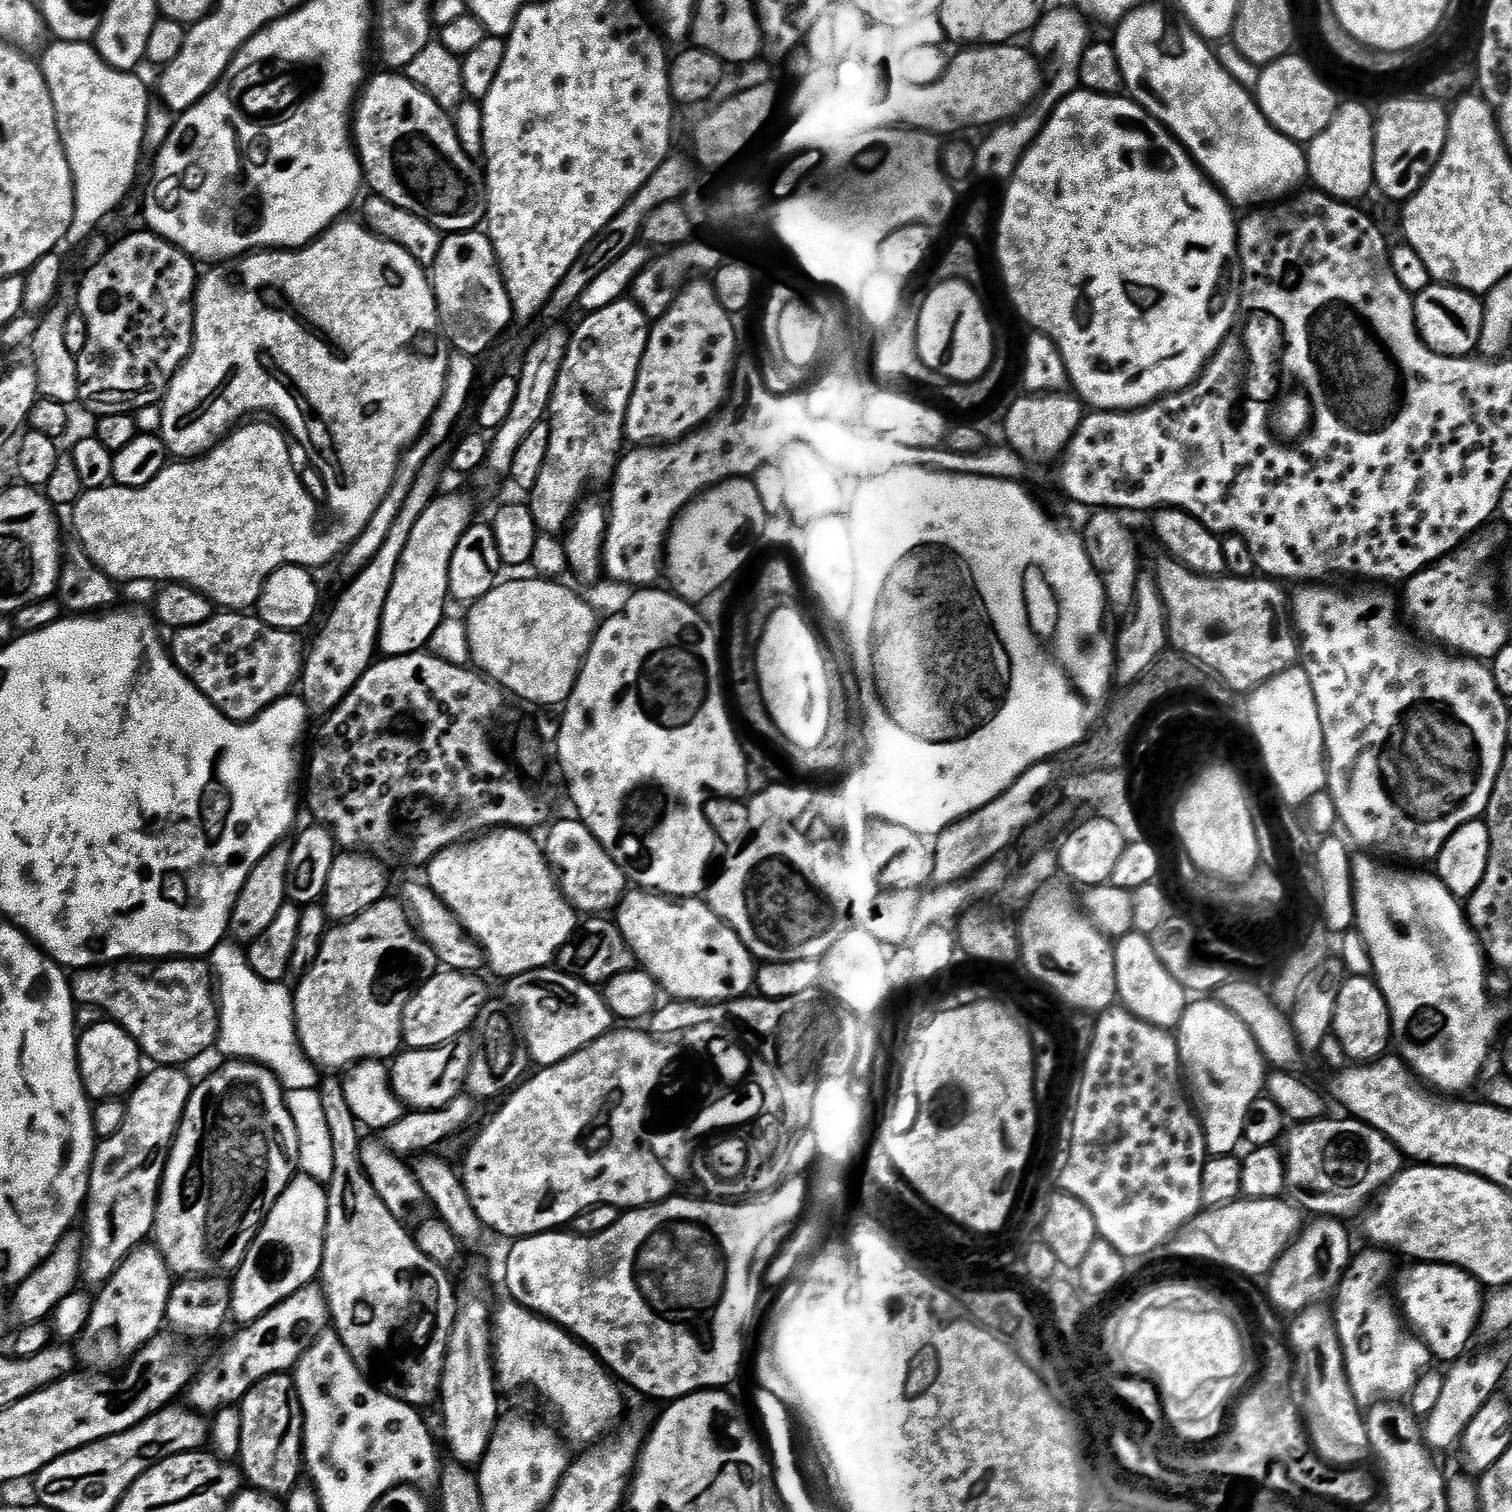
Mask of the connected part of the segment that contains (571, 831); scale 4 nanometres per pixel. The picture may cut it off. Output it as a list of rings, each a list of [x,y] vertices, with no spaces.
[[[579,818],[571,819],[556,820],[547,825],[549,828],[542,839],[542,851],[549,868],[558,877],[558,887],[564,893],[564,899],[577,913],[594,914],[615,892],[625,891],[626,877],[623,867],[596,841],[588,827]]]

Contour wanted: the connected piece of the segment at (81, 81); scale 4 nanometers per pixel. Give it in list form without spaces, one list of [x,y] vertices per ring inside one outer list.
[[[65,40],[52,42],[44,52],[42,71],[54,104],[56,130],[64,147],[76,196],[76,212],[68,231],[67,243],[80,244],[96,227],[100,228],[109,215],[117,211],[117,205],[127,196],[132,186],[134,178],[128,164],[137,158],[144,140],[142,134],[148,122],[148,92],[143,82],[136,77],[135,71],[124,72],[121,68],[111,68],[91,43],[79,44]]]

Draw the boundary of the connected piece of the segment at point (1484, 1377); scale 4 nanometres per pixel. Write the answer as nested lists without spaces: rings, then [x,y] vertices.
[[[1488,1352],[1485,1356],[1476,1356],[1471,1360],[1471,1355],[1465,1354],[1458,1360],[1451,1361],[1450,1367],[1444,1372],[1444,1385],[1442,1386],[1442,1394],[1438,1398],[1438,1406],[1434,1406],[1434,1410],[1426,1417],[1426,1425],[1424,1429],[1424,1437],[1428,1446],[1431,1449],[1450,1448],[1455,1443],[1461,1441],[1467,1428],[1471,1424],[1471,1420],[1475,1418],[1482,1406],[1486,1405],[1491,1396],[1499,1393],[1502,1386],[1500,1383],[1504,1380],[1504,1360],[1500,1356],[1495,1356],[1494,1353]]]

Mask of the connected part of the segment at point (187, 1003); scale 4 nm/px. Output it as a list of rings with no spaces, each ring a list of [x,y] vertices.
[[[129,958],[81,968],[70,980],[72,999],[77,1005],[101,1008],[109,1021],[115,1021],[132,1036],[141,1053],[153,1060],[153,1065],[187,1065],[187,1060],[202,1055],[216,1042],[218,1000],[214,995],[213,969],[200,958],[164,958],[148,976],[148,964],[149,961],[144,958]]]

